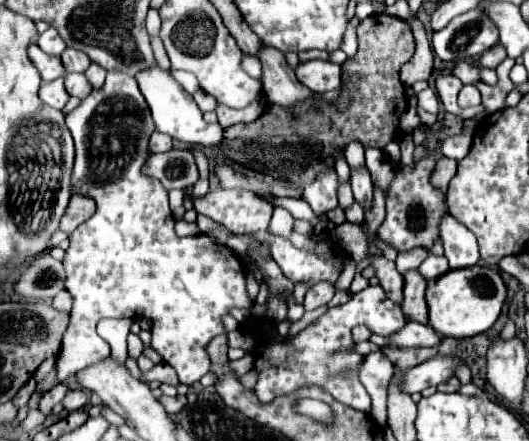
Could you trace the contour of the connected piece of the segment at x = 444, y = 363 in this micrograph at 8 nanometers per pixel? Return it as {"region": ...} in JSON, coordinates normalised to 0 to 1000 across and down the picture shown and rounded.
{"region":[[[824,807],[817,816],[805,816],[794,830],[775,834],[771,844],[760,848],[752,875],[760,889],[767,893],[783,893],[783,889],[798,889],[809,875],[828,875],[832,866],[847,862],[851,853],[858,853],[862,830],[870,825],[870,812],[839,812],[839,807]]]}

